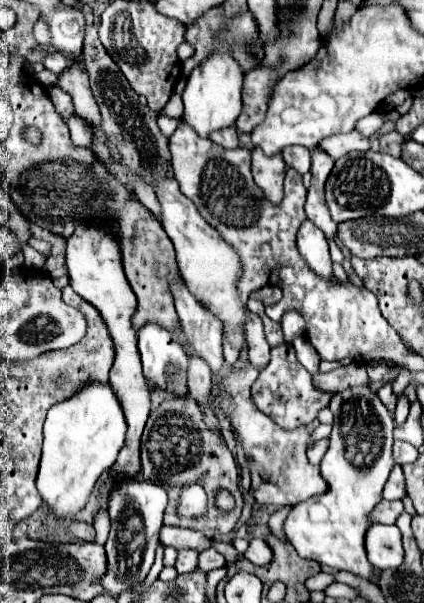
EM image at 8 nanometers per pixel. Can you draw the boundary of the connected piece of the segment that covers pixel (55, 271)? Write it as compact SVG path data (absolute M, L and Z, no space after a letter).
M65 254L48 258L46 260L44 270L46 271L47 275L50 275L53 279L67 275Z

